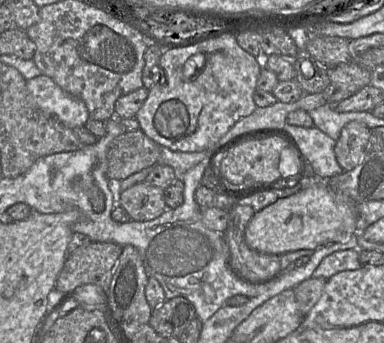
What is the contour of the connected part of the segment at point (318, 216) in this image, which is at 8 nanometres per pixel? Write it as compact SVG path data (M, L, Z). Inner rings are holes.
M319 181L256 212L245 228L244 239L257 252L282 255L355 240L357 233L357 203Z

